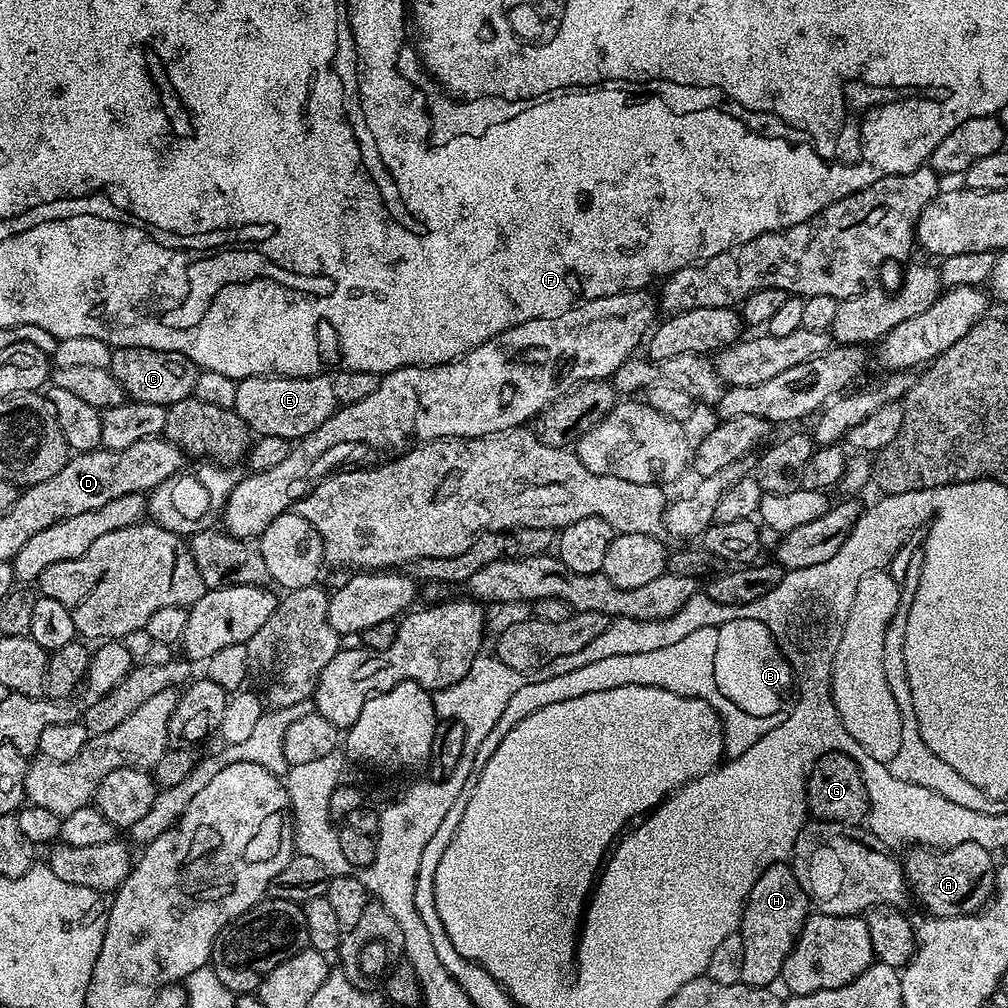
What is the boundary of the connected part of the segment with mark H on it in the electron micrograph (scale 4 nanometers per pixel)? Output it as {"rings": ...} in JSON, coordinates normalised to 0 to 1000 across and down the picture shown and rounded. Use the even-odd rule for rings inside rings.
{"rings":[[[781,856],[764,859],[748,875],[738,906],[734,909],[732,927],[736,931],[736,973],[749,980],[760,980],[774,972],[774,963],[790,937],[798,914],[804,908],[802,888],[792,879],[785,860]]]}

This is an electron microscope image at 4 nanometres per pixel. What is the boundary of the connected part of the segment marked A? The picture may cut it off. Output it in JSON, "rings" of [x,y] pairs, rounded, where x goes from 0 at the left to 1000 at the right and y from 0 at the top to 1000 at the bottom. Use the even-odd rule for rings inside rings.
{"rings":[[[954,835],[945,841],[926,843],[920,839],[909,839],[901,850],[896,850],[897,868],[901,870],[901,879],[906,890],[913,892],[917,901],[922,901],[926,910],[963,909],[965,905],[975,902],[988,883],[989,858],[984,857],[985,846],[981,842],[970,839],[966,835]]]}

